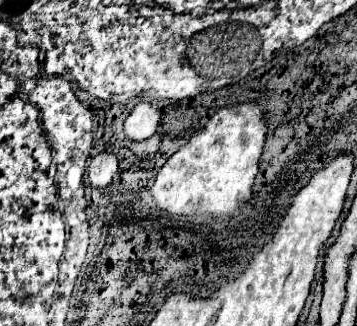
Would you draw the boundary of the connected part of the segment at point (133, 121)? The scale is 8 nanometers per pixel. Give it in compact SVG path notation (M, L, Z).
M140 102L124 122L124 132L132 140L146 140L154 136L160 124L160 112L146 102Z

